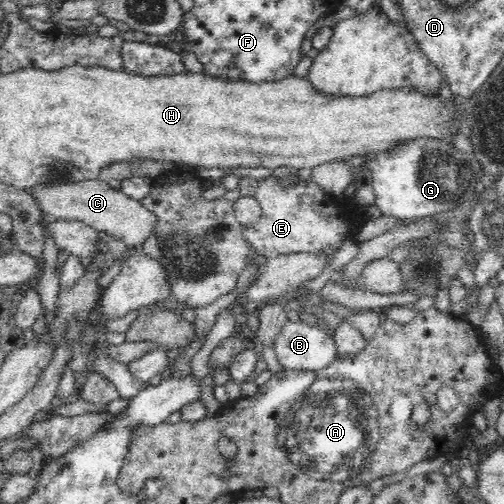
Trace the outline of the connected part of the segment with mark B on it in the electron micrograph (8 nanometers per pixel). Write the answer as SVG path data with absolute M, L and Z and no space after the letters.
M286 321L274 340L275 354L289 371L321 370L337 360L338 345L326 328Z

